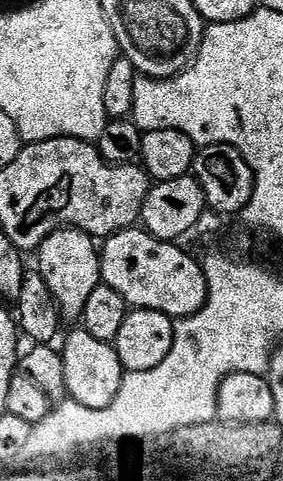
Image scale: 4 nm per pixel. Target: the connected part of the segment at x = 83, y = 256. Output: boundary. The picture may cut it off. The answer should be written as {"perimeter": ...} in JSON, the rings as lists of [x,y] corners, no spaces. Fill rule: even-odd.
{"perimeter":[[[65,228],[55,230],[45,242],[40,245],[38,257],[40,266],[38,272],[50,284],[50,292],[60,305],[60,317],[65,323],[79,323],[84,317],[86,302],[94,293],[94,288],[102,284],[100,277],[100,252],[101,247],[97,239],[85,230]]]}

